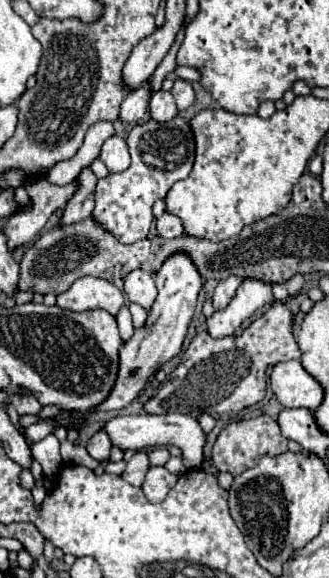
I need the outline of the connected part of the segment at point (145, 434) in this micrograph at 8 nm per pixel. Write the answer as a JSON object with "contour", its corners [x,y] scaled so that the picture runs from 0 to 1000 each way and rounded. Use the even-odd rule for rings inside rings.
{"contour":[[[419,716],[419,720],[353,720],[334,723],[316,737],[322,751],[340,761],[340,772],[383,779],[432,779],[432,775],[480,775],[480,772],[541,772],[559,785],[559,806],[571,813],[614,810],[620,796],[620,768],[626,751],[614,747],[596,723],[578,723],[571,716],[498,716],[498,720],[456,720],[456,716]]]}

